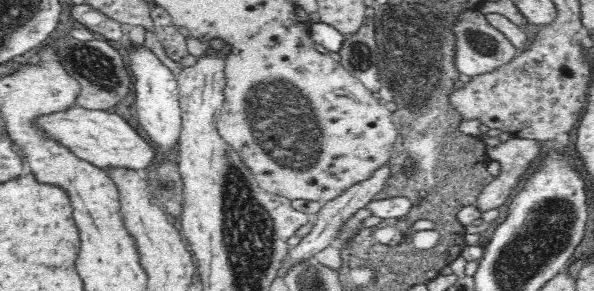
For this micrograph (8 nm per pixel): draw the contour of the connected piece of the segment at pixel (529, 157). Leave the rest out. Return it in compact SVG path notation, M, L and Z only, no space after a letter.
M511 136L506 142L485 146L485 153L491 160L499 162L500 173L477 196L473 205L485 212L499 208L507 202L513 190L519 186L521 176L527 174L533 162L541 156L539 142Z

